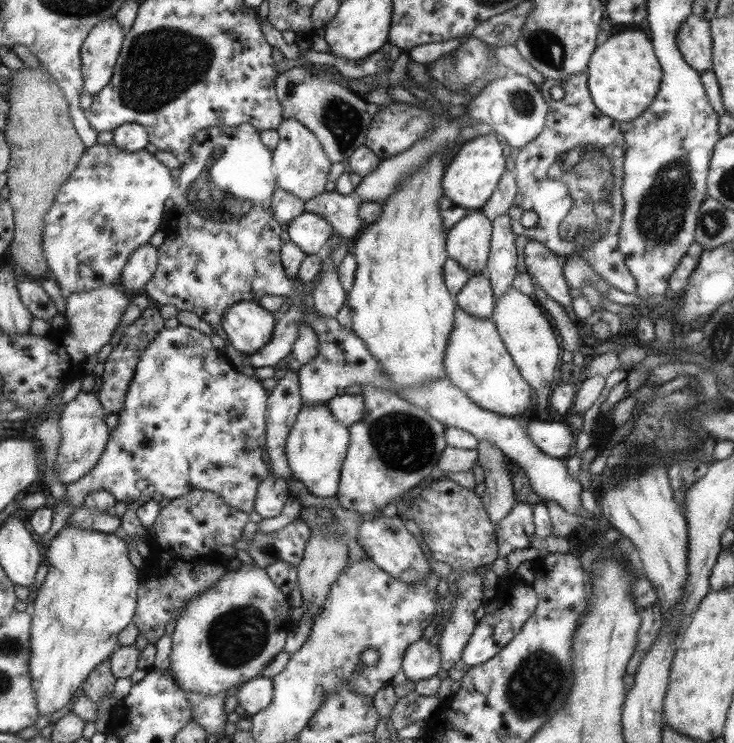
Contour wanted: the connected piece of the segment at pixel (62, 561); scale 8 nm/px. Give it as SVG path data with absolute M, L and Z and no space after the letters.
M66 524L54 536L47 552L49 568L46 580L37 592L32 618L32 658L29 660L30 680L37 694L38 714L51 721L52 714L68 707L74 694L84 685L91 673L113 656L118 635L133 622L137 614L137 592L140 576L128 558L127 544L112 533L80 530Z

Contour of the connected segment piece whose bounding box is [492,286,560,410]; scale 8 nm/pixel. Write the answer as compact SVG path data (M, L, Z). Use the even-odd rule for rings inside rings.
M514 287L496 300L492 320L504 340L508 352L513 356L514 363L518 366L522 378L534 387L538 403L542 410L547 406L547 398L552 392L552 380L556 376L556 366L560 362L560 344L552 330L550 320L544 316L544 312L538 308L538 304L532 300L532 296L526 296Z

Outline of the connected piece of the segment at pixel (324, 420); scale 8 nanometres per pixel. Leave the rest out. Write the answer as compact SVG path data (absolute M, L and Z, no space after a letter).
M304 404L286 439L286 454L294 478L300 480L314 496L336 497L340 488L341 468L347 458L346 448L349 448L350 442L349 427L342 426L334 418L327 404Z

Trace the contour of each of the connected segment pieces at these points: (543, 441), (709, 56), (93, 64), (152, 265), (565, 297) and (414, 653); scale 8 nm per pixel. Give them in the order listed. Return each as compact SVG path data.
M538 416L532 420L526 420L527 427L526 433L530 435L530 441L546 455L550 455L552 458L558 458L566 460L566 458L573 453L575 448L576 432L571 431L568 423L566 422L550 422L540 421Z
M693 12L679 26L678 50L690 66L704 72L713 68L712 26L708 19Z
M116 17L99 22L91 29L81 46L82 93L88 92L94 98L108 86L123 47L125 33Z
M149 242L143 244L129 258L121 274L120 285L130 296L146 292L146 286L157 272L160 250Z
M535 240L526 243L524 254L527 273L537 285L558 305L571 310L573 299L570 296L571 288L565 279L565 257L556 256L549 247Z
M418 639L406 649L402 660L402 672L407 680L417 683L437 674L441 667L441 652L438 645L428 639Z

